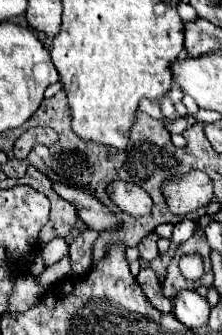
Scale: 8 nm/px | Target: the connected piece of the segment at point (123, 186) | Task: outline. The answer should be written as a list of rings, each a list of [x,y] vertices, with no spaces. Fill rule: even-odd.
[[[117,180],[109,186],[109,196],[111,200],[125,212],[133,214],[133,216],[145,216],[151,212],[151,198],[145,190],[141,190],[137,184],[131,184],[131,182],[123,182],[123,180]]]

